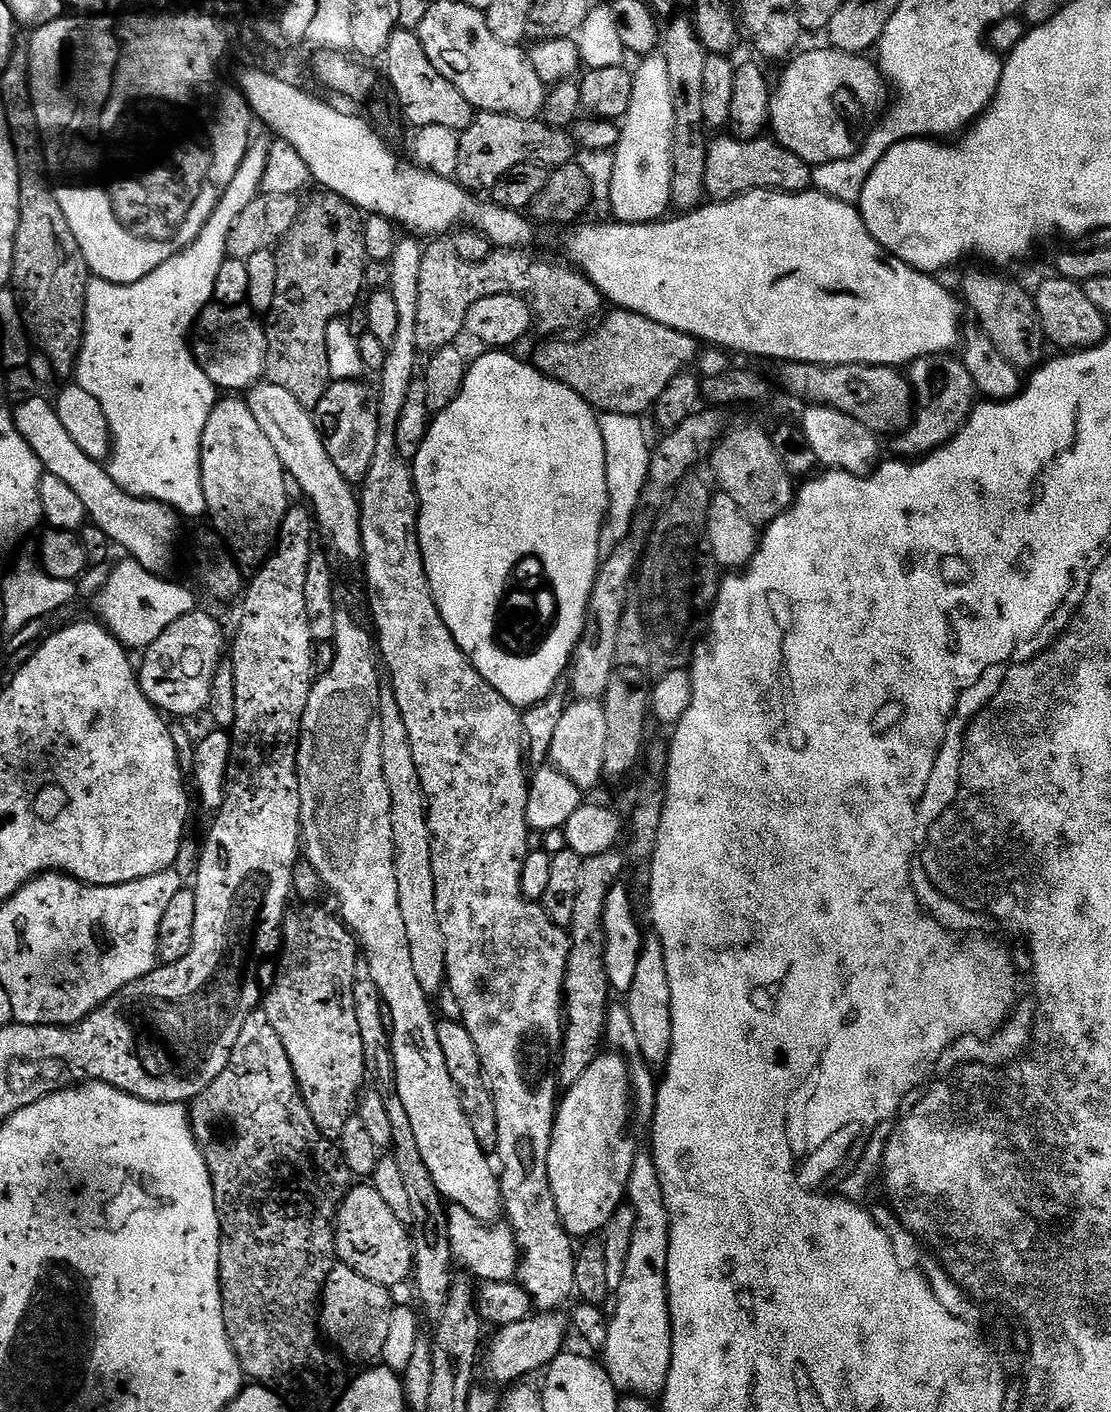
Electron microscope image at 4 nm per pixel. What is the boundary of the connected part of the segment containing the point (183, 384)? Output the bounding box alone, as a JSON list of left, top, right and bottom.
[74,250,221,518]

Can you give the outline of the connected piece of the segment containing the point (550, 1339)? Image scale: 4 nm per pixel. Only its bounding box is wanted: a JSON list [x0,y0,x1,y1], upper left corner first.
[482,1310,570,1386]

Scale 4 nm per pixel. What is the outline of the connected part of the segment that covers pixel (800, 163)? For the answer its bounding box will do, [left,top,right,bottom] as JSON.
[705,138,813,201]

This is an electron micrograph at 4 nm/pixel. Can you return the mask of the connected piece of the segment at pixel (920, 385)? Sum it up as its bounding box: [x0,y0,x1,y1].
[896,354,978,458]

